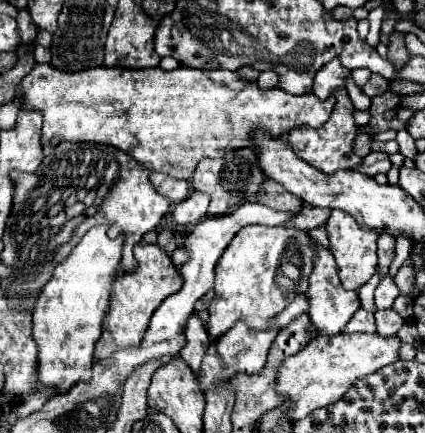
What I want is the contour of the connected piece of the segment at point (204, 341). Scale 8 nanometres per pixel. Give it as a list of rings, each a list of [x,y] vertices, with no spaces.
[[[192,313],[190,321],[186,325],[186,347],[182,349],[180,355],[194,373],[200,371],[200,363],[202,363],[202,357],[206,355],[208,345],[210,345],[210,339],[206,333],[206,327],[204,327],[202,319],[196,313]]]

